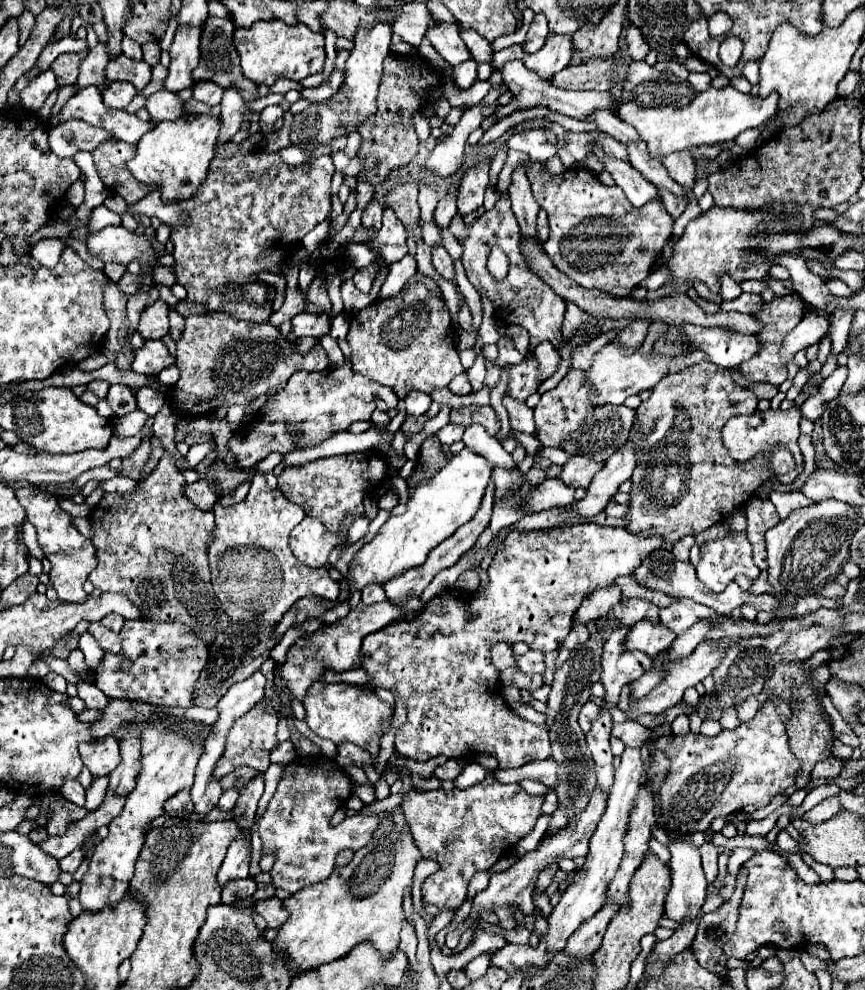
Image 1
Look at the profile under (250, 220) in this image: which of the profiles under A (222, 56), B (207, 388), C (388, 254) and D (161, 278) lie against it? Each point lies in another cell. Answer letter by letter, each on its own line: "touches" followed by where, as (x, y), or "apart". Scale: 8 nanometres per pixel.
A: apart
B: touches (240, 319)
C: apart
D: touches (173, 273)

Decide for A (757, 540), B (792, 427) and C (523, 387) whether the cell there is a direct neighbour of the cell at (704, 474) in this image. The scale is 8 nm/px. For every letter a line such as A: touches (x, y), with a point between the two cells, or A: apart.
A: touches (748, 500)
B: touches (758, 453)
C: apart

